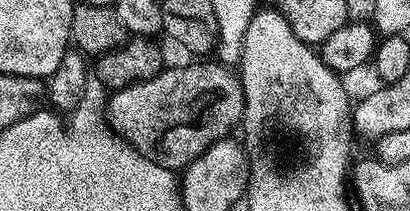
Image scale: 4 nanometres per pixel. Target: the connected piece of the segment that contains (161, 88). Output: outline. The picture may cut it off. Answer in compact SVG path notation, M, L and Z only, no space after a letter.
M195 62L184 68L164 67L162 72L139 84L130 84L110 93L107 114L112 128L145 158L172 170L182 170L192 164L209 146L228 139L240 127L243 119L243 87L238 75L222 62Z

